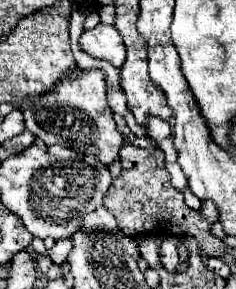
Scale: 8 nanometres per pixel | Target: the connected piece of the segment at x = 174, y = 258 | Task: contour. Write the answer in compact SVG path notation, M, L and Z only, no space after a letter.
M164 238L162 240L162 246L160 246L160 260L162 260L162 266L166 268L166 270L174 270L176 272L176 268L178 268L178 252L176 252L176 244L178 244L178 240L176 238Z

